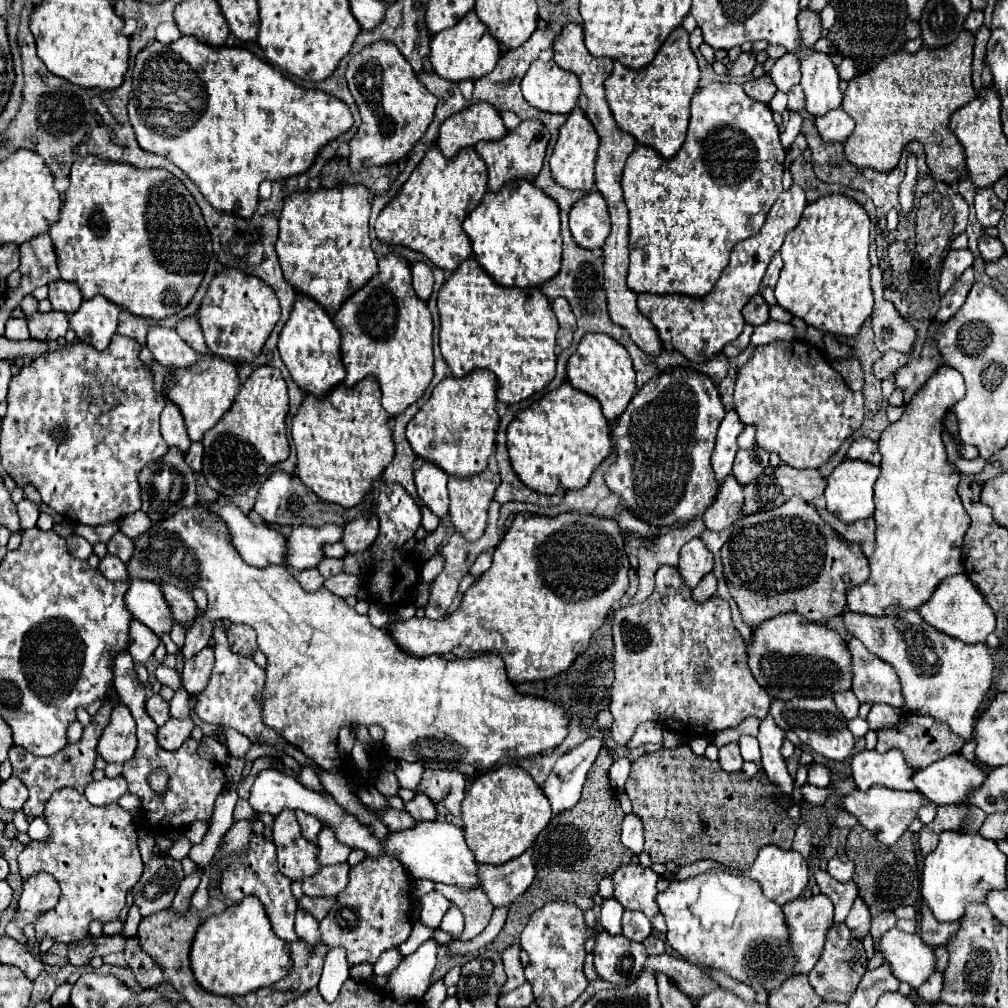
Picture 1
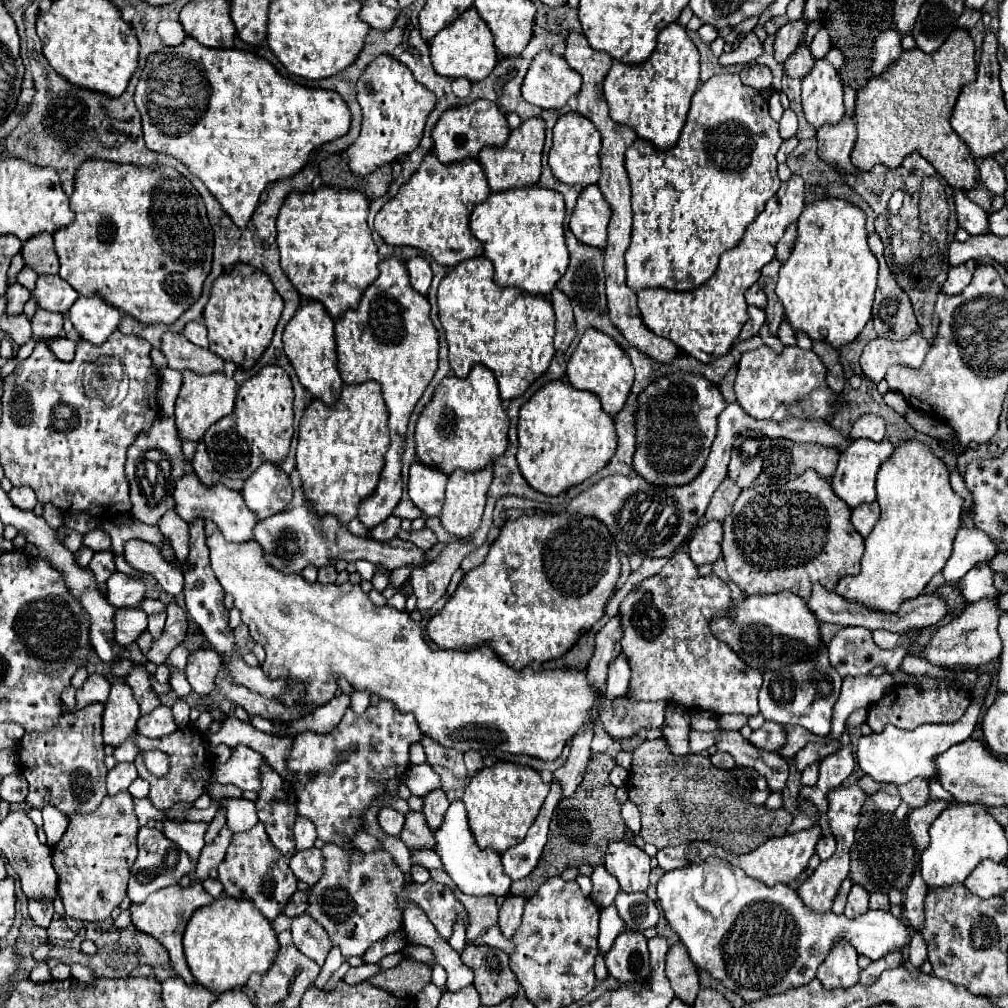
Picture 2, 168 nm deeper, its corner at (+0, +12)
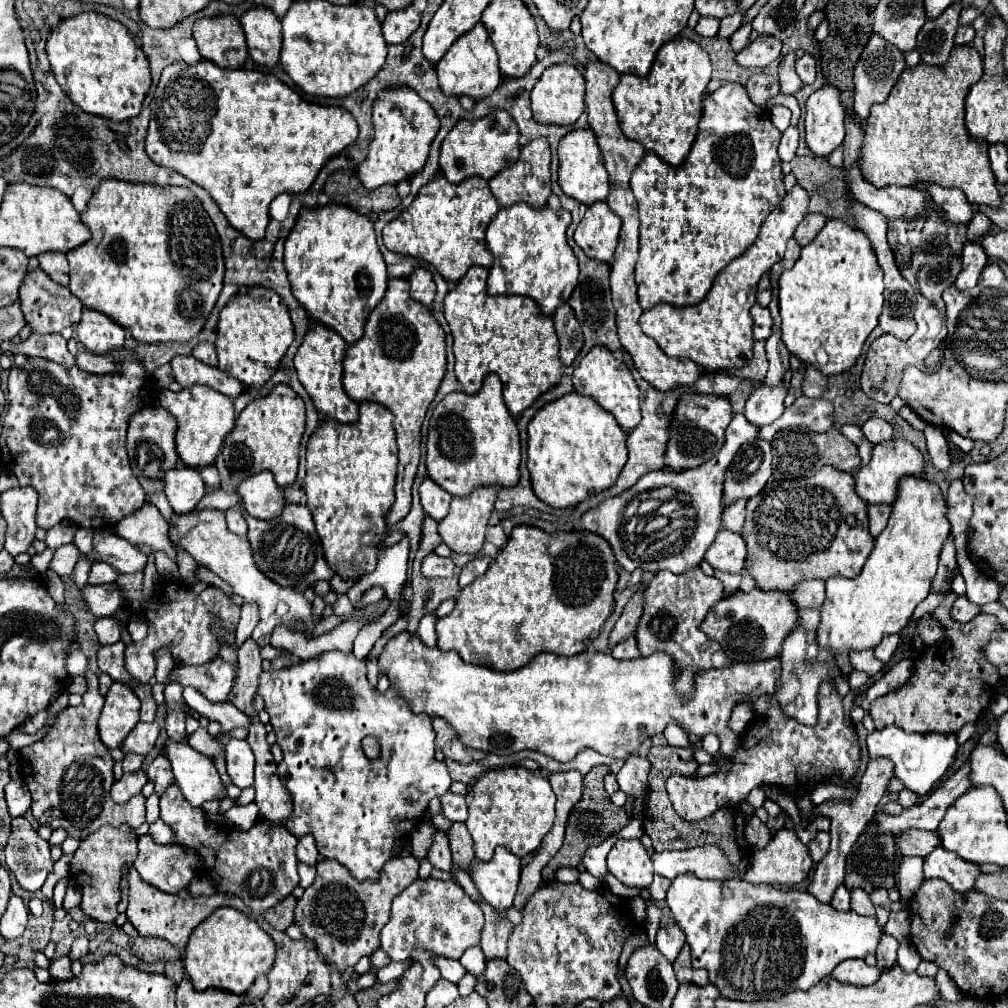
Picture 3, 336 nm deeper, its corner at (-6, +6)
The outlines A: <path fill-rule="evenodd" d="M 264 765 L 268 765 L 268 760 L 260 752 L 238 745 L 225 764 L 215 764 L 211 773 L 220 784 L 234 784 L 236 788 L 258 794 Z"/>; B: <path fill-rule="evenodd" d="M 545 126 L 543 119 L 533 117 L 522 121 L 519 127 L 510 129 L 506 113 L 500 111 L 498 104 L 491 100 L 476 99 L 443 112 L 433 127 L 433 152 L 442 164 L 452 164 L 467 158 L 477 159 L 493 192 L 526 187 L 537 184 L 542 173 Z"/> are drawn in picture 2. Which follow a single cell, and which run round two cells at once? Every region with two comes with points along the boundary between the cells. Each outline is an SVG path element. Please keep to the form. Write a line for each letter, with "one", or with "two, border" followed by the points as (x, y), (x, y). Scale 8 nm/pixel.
A: one
B: two, border (510, 129), (506, 139), (501, 144), (485, 145), (478, 152), (477, 158)

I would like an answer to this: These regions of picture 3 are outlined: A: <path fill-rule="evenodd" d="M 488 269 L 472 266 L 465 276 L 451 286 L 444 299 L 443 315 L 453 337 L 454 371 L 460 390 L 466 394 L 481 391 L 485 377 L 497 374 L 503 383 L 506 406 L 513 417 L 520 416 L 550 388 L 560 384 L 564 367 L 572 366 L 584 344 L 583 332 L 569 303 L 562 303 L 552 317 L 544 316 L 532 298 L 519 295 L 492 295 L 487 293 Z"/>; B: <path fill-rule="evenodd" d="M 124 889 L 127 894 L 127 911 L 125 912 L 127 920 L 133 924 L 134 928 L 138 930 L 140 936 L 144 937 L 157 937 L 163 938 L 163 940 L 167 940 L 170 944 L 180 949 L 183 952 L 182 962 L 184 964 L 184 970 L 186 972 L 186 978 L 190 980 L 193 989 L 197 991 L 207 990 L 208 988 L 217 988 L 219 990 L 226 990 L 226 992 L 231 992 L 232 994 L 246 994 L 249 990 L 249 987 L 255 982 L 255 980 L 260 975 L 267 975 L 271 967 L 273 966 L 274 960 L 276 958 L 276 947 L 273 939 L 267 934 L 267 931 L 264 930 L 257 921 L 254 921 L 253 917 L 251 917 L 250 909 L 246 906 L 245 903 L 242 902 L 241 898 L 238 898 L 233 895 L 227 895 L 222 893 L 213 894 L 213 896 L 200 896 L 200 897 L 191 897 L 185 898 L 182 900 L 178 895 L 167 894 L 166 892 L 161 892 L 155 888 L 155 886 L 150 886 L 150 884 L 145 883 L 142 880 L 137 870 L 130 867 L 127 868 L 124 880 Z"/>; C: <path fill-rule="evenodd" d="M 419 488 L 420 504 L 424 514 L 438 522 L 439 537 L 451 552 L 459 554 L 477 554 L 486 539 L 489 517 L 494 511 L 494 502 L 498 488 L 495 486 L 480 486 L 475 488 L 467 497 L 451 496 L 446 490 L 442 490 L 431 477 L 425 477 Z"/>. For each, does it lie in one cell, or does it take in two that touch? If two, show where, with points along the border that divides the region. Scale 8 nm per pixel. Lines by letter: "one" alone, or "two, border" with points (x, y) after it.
A: two, border (552, 317), (553, 328), (559, 346), (558, 355), (564, 366)
B: two, border (250, 916), (231, 906), (222, 906), (215, 909), (191, 931), (183, 951)
C: two, border (453, 496), (450, 499), (448, 512), (438, 522)

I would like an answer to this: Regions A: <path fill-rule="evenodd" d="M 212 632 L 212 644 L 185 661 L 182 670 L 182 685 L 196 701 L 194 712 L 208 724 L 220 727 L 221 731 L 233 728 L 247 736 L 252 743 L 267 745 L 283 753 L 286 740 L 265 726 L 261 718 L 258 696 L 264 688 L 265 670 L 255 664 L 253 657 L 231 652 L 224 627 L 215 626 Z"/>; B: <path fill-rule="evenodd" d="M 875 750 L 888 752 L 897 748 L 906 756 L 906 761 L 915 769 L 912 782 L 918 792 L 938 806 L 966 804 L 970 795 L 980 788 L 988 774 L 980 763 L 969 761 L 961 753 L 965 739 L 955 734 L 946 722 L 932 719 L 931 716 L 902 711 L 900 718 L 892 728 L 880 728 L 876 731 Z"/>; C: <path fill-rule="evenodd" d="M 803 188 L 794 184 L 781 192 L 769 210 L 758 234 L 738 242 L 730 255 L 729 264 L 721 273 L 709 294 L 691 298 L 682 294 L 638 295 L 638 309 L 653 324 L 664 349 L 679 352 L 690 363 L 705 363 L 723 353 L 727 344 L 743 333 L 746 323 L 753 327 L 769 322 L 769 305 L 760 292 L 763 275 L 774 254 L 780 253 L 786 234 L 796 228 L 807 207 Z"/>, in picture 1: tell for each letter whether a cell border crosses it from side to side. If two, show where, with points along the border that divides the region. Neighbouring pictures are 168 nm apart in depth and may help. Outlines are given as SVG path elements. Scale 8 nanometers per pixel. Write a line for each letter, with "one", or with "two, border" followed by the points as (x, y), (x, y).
A: two, border (212, 643), (214, 662), (210, 678), (206, 686), (195, 698)
B: two, border (959, 753), (950, 753), (916, 771)
C: two, border (757, 293), (741, 308), (742, 318), (746, 322)

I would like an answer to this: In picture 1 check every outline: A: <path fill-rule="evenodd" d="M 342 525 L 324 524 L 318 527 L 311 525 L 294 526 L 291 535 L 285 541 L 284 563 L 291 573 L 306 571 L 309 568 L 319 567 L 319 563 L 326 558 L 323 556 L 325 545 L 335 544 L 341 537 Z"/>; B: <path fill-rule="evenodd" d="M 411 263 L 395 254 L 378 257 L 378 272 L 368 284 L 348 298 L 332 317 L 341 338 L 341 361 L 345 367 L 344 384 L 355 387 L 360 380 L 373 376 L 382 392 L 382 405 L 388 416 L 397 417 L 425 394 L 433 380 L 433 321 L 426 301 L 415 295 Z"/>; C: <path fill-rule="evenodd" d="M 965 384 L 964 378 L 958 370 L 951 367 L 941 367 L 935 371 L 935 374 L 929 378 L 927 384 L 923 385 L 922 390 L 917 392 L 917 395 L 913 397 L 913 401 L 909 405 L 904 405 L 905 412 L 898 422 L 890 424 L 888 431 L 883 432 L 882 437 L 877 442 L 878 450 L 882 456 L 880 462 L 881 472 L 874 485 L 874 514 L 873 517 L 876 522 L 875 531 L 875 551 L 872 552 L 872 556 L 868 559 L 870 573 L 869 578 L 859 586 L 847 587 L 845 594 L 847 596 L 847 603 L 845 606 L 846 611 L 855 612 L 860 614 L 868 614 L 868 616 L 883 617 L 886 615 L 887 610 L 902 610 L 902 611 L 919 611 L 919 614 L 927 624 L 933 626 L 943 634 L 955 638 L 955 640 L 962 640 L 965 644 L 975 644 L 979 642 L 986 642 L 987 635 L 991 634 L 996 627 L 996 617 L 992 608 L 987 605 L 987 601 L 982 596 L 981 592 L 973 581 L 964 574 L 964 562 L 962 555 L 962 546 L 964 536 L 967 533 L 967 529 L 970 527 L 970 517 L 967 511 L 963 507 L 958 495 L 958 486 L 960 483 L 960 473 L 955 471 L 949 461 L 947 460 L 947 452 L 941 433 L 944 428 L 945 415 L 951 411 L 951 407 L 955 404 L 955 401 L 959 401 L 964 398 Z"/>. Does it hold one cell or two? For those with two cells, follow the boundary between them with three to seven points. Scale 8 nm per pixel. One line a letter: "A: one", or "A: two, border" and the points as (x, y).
A: one
B: one
C: two, border (963, 573), (949, 575), (934, 590), (919, 610)

